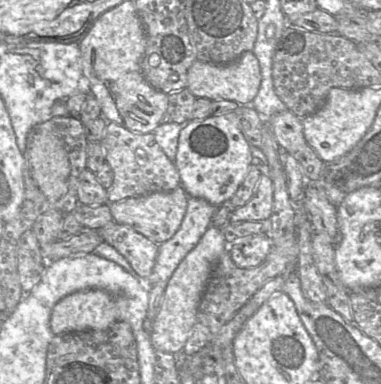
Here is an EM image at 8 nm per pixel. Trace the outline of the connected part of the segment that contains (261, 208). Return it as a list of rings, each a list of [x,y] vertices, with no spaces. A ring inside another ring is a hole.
[[[261,175],[256,186],[256,193],[245,205],[232,209],[229,222],[266,222],[271,216],[272,207],[273,182],[269,176]]]

